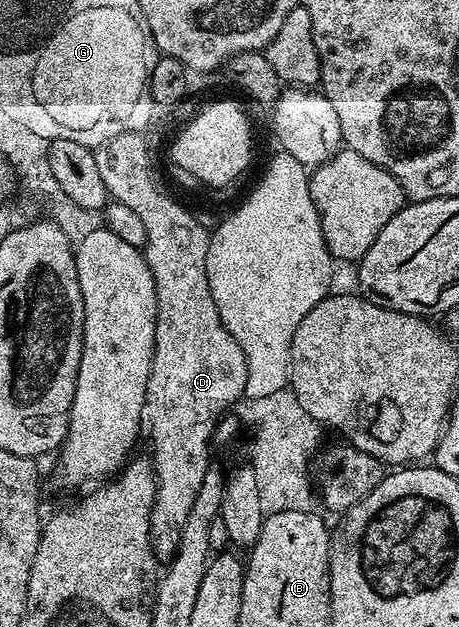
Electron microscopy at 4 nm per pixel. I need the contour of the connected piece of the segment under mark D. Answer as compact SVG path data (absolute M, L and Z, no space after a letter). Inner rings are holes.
M140 131L114 135L114 139L99 146L95 154L109 198L130 207L146 227L142 252L154 275L156 288L156 338L143 411L147 421L146 433L152 436L150 460L152 472L156 475L156 498L150 511L150 539L153 553L161 562L167 563L180 546L188 512L190 507L194 507L194 495L198 495L198 487L202 487L202 479L206 479L206 471L210 467L208 448L214 445L217 424L226 411L244 397L248 364L242 355L242 347L234 343L234 335L226 331L218 315L214 295L210 295L206 275L209 230L200 226L199 219L190 210L183 209L174 198L167 197L156 186L156 177L151 169L152 157L148 154L148 141L144 136Z

